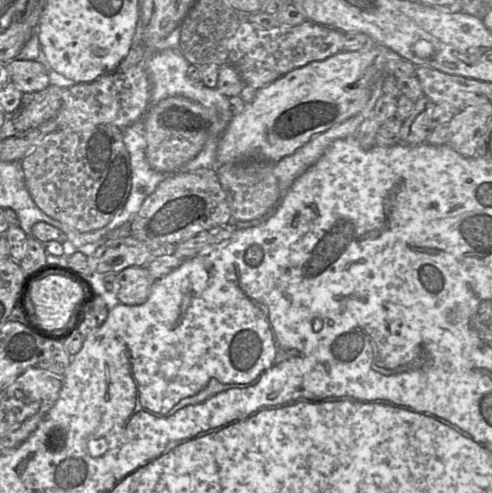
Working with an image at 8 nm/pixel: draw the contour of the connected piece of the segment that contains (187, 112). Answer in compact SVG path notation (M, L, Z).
M183 96L165 98L145 114L146 159L157 172L176 173L208 142L219 140L227 124L225 115L217 107L207 107Z

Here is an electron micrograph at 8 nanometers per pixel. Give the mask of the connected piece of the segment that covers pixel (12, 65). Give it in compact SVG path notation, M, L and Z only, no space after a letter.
M13 60L7 65L11 82L23 93L38 92L50 85L49 69L37 60Z

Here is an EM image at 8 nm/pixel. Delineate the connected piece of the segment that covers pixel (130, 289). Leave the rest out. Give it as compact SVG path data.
M131 266L117 274L119 291L117 299L122 304L139 305L144 303L151 291L155 279L146 267Z

